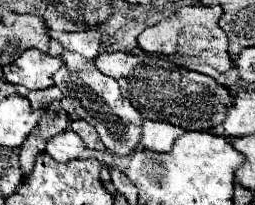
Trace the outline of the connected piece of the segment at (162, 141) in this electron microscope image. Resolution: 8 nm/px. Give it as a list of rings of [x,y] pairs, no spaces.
[[[144,121],[142,123],[142,145],[148,149],[166,153],[182,133],[184,131],[180,127],[170,125],[166,121]]]

